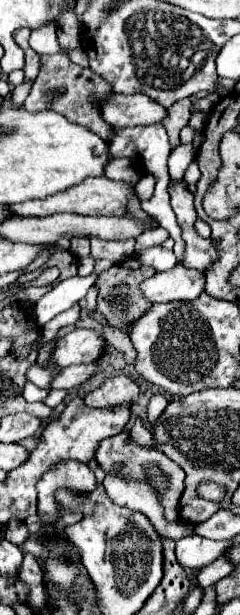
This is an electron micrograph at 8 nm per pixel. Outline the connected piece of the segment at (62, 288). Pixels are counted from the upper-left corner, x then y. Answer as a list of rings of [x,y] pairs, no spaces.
[[[95,274],[91,276],[73,276],[69,280],[59,282],[57,286],[53,286],[53,290],[49,290],[37,304],[33,310],[35,322],[39,326],[47,324],[51,318],[55,318],[57,314],[69,310],[73,304],[81,302],[85,298],[85,294],[89,292],[89,288],[95,282]]]

